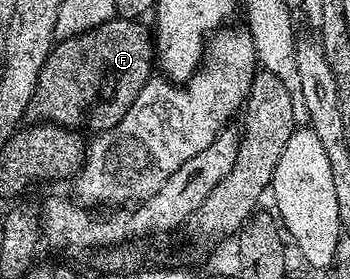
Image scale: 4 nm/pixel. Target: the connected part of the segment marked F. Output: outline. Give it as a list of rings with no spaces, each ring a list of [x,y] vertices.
[[[116,17],[105,21],[101,25],[97,25],[93,29],[89,29],[85,33],[80,35],[74,35],[68,39],[59,39],[51,48],[51,52],[47,54],[46,61],[43,62],[43,68],[39,71],[39,76],[35,82],[35,93],[31,103],[27,106],[25,112],[26,118],[31,121],[43,121],[46,120],[48,123],[57,123],[60,127],[69,127],[72,129],[82,128],[82,123],[88,119],[91,123],[101,124],[102,129],[112,129],[113,126],[117,125],[119,121],[125,116],[126,110],[133,104],[134,98],[137,97],[138,91],[147,84],[148,79],[152,78],[153,71],[151,71],[151,63],[153,67],[153,35],[150,30],[147,31],[142,27],[142,22],[134,19],[124,19],[122,17]]]

